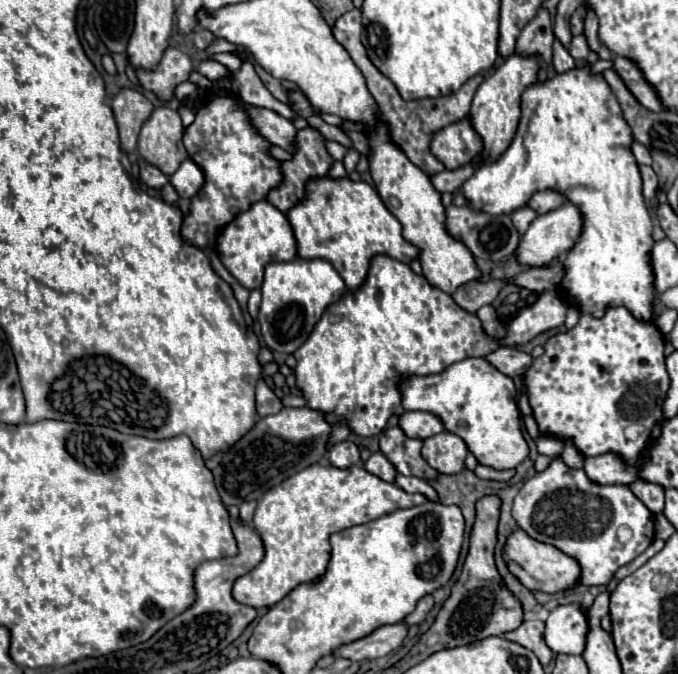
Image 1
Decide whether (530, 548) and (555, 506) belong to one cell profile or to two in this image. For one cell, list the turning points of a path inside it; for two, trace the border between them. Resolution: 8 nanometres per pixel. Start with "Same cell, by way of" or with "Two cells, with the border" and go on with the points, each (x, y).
Two cells, with the border (518, 528), (523, 529), (532, 539), (554, 545), (554, 547), (563, 551), (566, 555), (572, 556)

